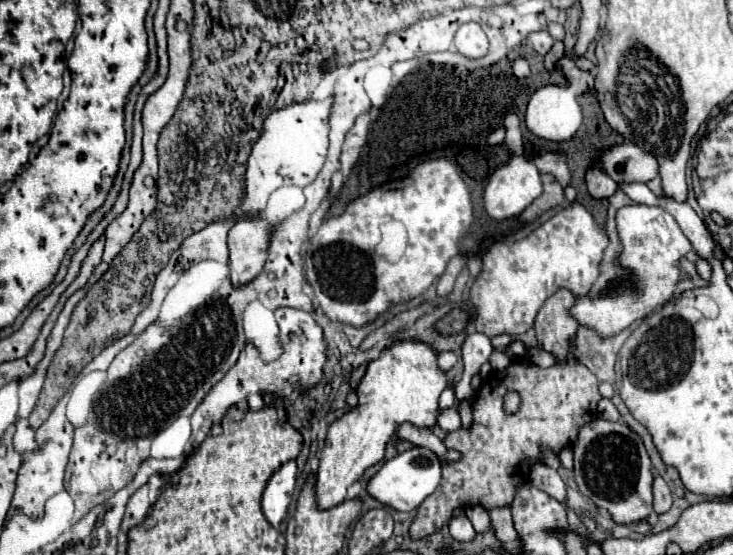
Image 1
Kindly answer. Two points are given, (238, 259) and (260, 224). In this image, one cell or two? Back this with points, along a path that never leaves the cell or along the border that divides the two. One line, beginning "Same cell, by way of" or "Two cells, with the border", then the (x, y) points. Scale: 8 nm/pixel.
Same cell, by way of (251, 245)

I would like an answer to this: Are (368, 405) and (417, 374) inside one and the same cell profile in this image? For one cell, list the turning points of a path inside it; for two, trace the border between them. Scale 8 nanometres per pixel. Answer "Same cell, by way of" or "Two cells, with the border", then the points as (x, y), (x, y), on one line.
Same cell, by way of (398, 400)

